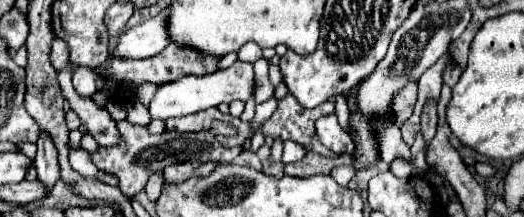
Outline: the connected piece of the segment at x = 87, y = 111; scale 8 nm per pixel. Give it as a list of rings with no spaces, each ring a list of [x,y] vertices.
[[[72,68],[58,70],[58,84],[62,88],[64,100],[80,116],[82,124],[86,126],[86,130],[94,136],[94,140],[100,146],[110,146],[120,140],[120,134],[116,130],[116,122],[110,118],[110,114],[106,110],[100,112],[90,98],[80,98],[76,90],[72,88]]]

